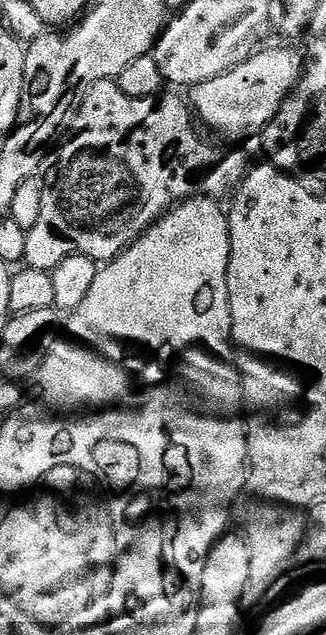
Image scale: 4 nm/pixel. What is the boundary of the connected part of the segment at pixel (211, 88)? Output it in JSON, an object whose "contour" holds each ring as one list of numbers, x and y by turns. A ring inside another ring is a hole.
{"contour":[[277,46,274,50,258,49,243,64,192,87,187,101,196,117,203,123,206,131,214,130,229,144,241,144,244,138,256,139,264,134,267,124,275,118,287,96,301,81,301,72,305,68,306,55,292,50,289,46]]}

